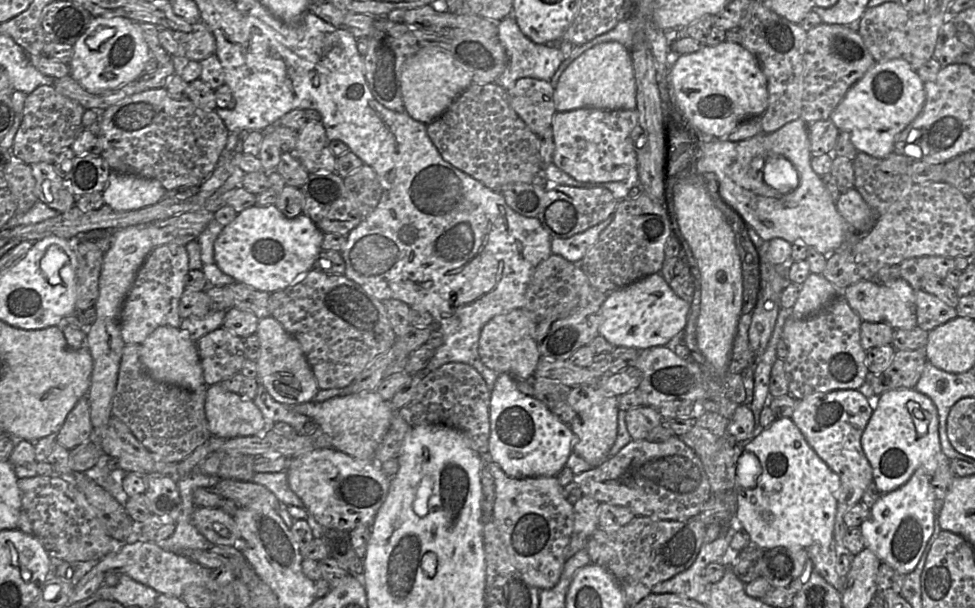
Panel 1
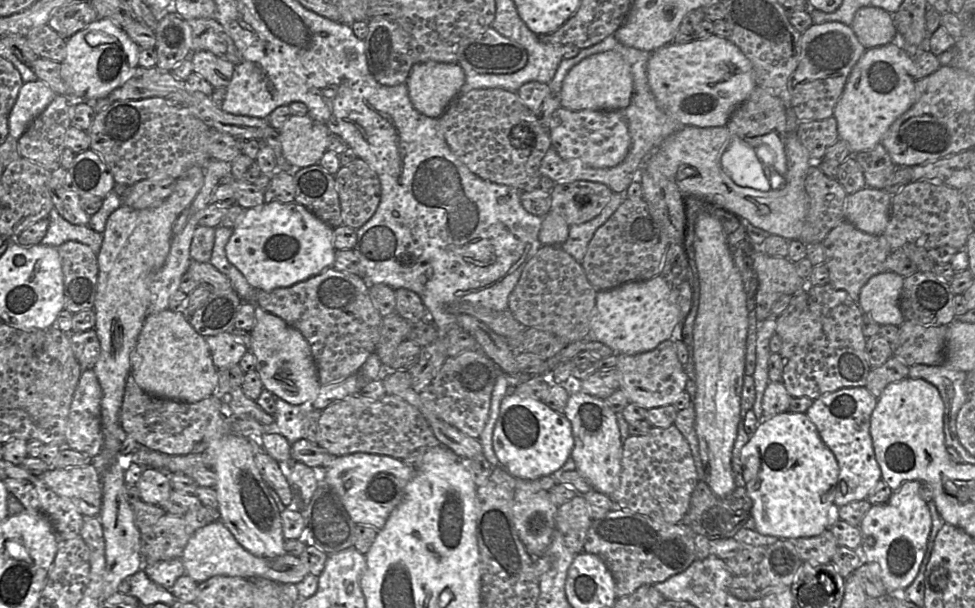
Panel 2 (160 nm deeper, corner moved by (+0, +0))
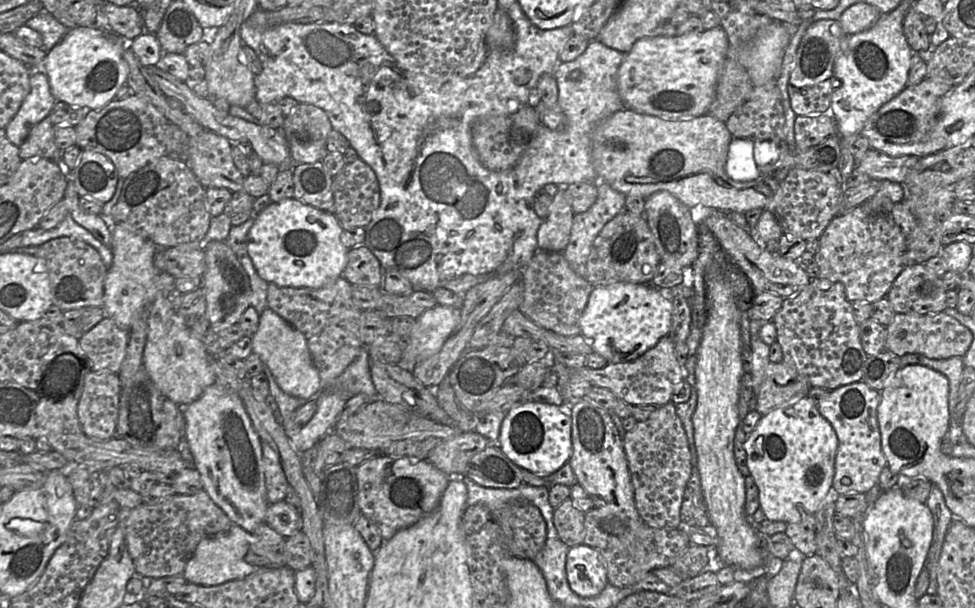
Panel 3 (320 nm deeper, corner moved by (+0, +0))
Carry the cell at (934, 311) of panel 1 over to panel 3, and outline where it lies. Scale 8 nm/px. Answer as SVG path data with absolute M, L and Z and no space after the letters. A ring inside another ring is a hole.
M914 264L908 265L896 278L887 298L896 313L925 315L943 312L947 308L946 294L942 277L929 270L925 264Z

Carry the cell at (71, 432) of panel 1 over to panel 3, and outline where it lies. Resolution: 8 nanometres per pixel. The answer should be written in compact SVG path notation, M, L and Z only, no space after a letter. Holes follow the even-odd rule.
M91 370L86 375L77 405L79 424L86 436L105 441L116 435L120 389L116 373Z

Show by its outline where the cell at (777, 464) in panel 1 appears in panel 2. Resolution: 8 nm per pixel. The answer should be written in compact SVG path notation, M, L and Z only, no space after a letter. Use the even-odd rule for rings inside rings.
M786 411L767 419L757 427L743 447L741 456L747 494L753 503L751 517L758 533L787 540L818 536L828 528L829 508L834 503L839 467L835 455L822 441L806 413Z

